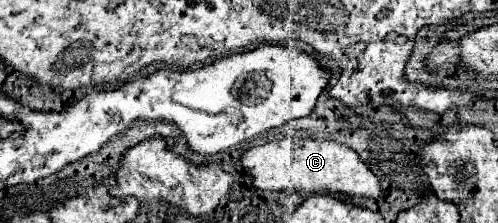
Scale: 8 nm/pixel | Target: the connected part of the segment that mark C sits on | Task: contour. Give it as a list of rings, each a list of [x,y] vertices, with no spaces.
[[[283,138],[249,148],[241,156],[241,162],[245,170],[251,174],[253,186],[259,190],[295,188],[307,192],[329,190],[333,194],[347,194],[347,196],[369,196],[369,198],[381,196],[381,186],[377,176],[363,164],[363,160],[351,148],[331,140]]]

